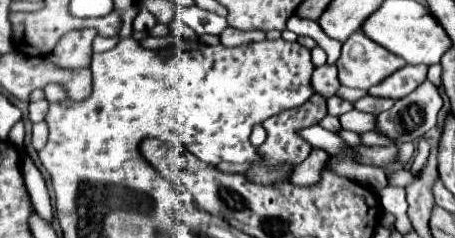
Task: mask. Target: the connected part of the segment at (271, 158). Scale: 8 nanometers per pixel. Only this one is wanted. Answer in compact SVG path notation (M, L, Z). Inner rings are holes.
M314 93L304 105L294 107L294 109L286 109L286 111L282 111L282 113L278 113L278 115L268 117L268 119L262 123L264 129L266 129L266 133L268 133L268 137L266 137L266 141L260 145L260 155L264 157L264 163L270 163L270 165L280 163L280 161L290 161L290 163L294 163L294 165L302 163L302 161L310 155L312 145L300 135L300 131L306 129L306 127L318 125L326 115L328 115L326 99L324 99L320 93Z

